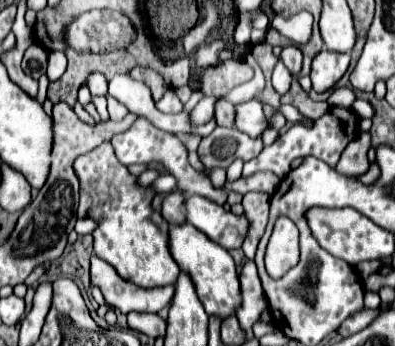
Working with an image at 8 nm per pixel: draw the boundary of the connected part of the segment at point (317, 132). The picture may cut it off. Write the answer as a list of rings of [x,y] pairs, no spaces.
[[[331,107],[323,117],[319,117],[313,125],[303,125],[303,123],[295,123],[291,125],[291,129],[287,133],[283,133],[273,145],[265,147],[255,159],[247,161],[243,167],[243,177],[249,177],[257,171],[271,171],[277,177],[287,177],[287,173],[291,171],[291,161],[297,157],[305,157],[305,155],[313,155],[321,161],[325,161],[327,165],[335,167],[343,149],[347,147],[349,141],[353,141],[353,137],[357,137],[357,115],[351,109],[343,109],[343,107]]]

